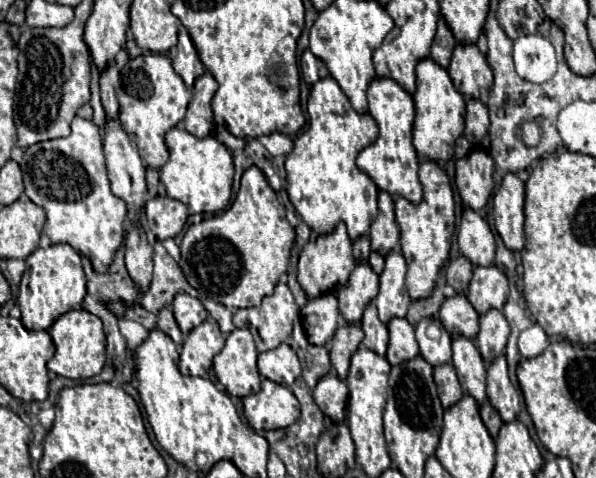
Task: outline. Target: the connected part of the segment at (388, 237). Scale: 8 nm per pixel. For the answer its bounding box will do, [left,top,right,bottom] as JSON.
[370,192,400,256]

